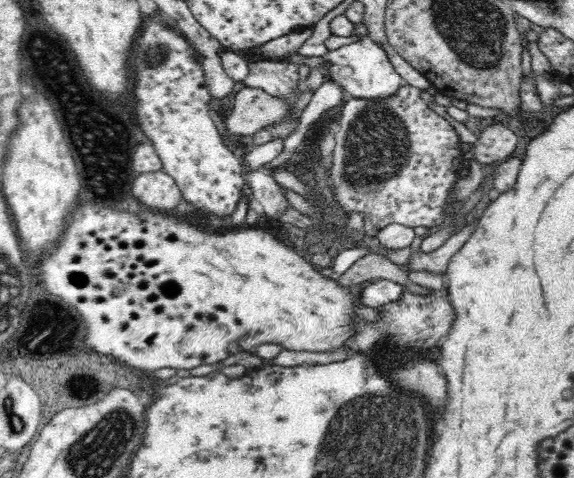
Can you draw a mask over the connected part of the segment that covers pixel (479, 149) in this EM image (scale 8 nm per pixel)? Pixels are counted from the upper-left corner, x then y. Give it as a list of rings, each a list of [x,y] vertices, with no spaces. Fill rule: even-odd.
[[[497,124],[487,126],[482,130],[480,137],[470,147],[473,160],[481,164],[481,167],[503,161],[511,157],[517,145],[517,136],[505,127]]]

